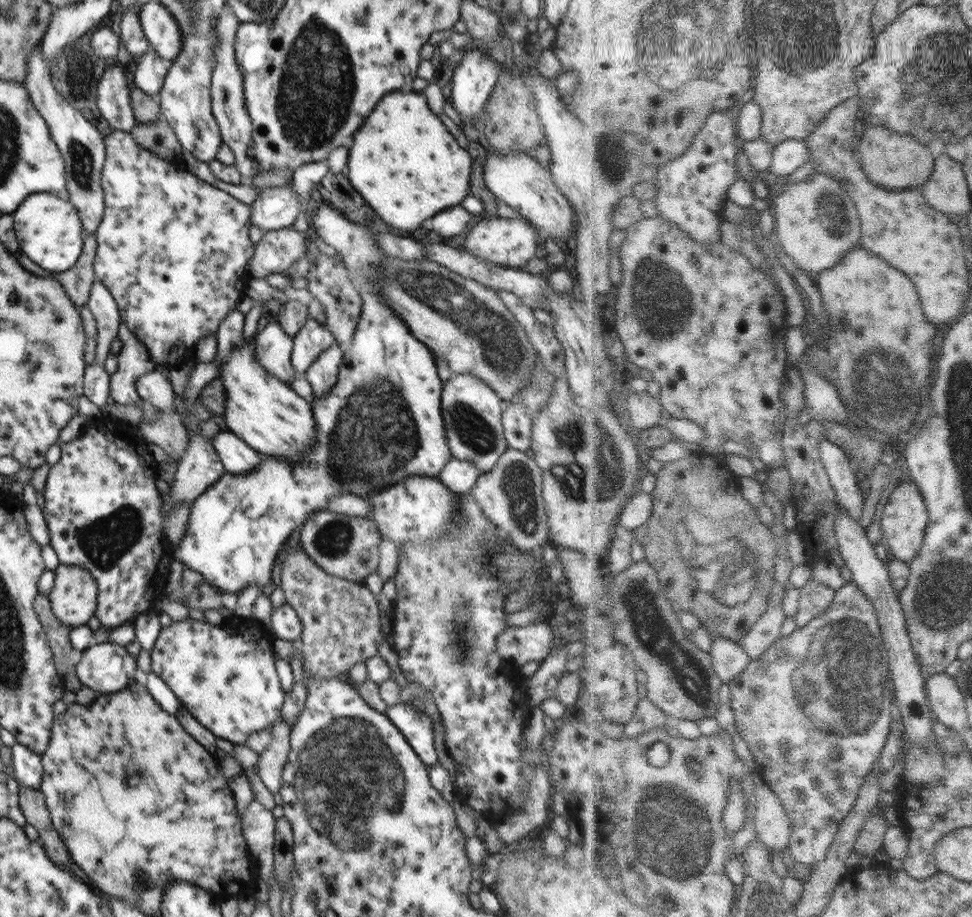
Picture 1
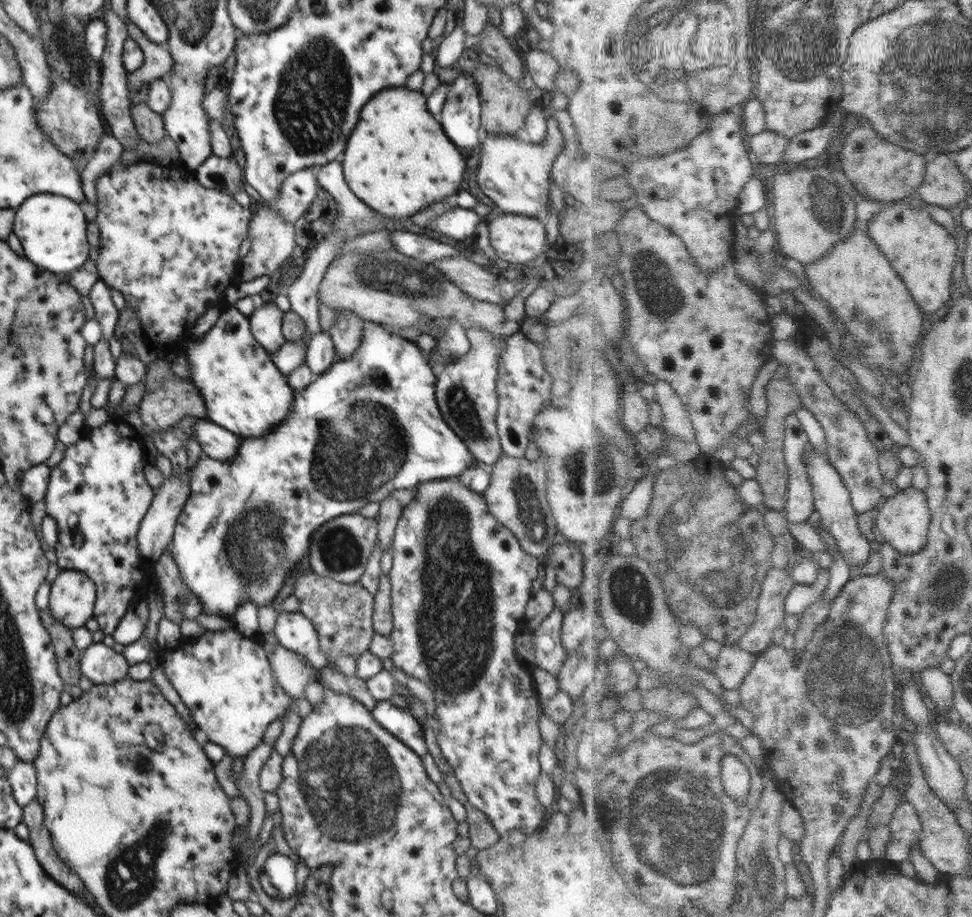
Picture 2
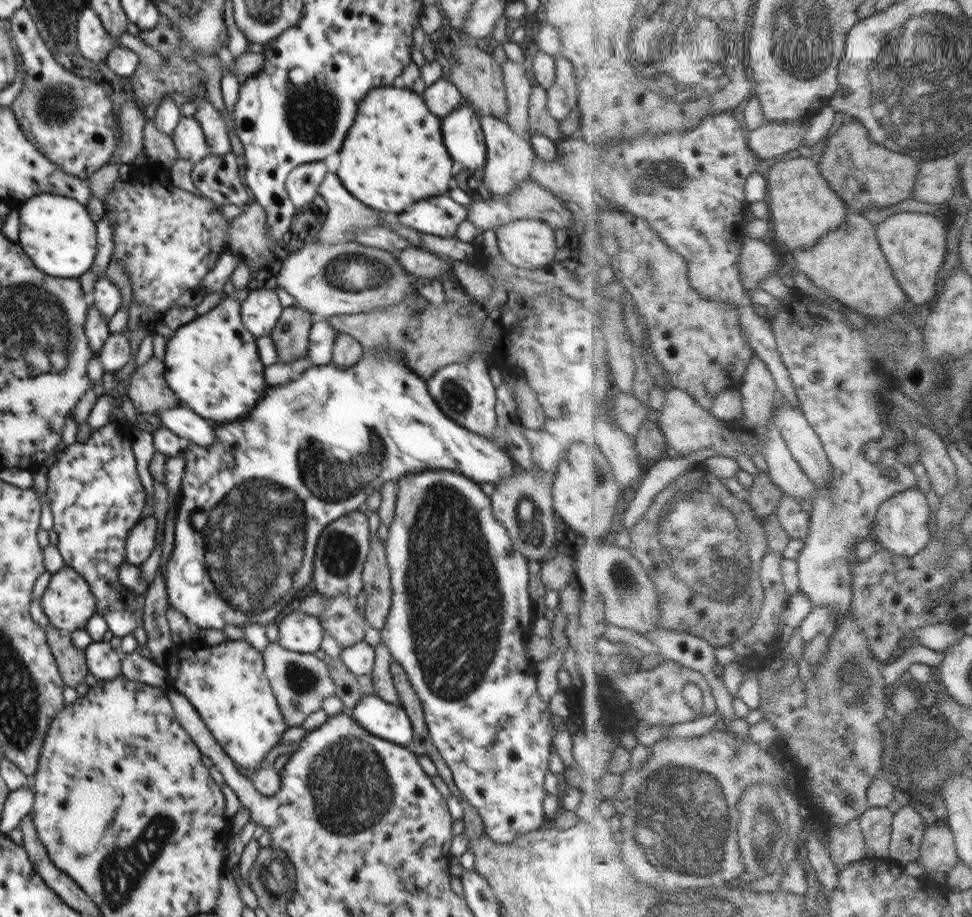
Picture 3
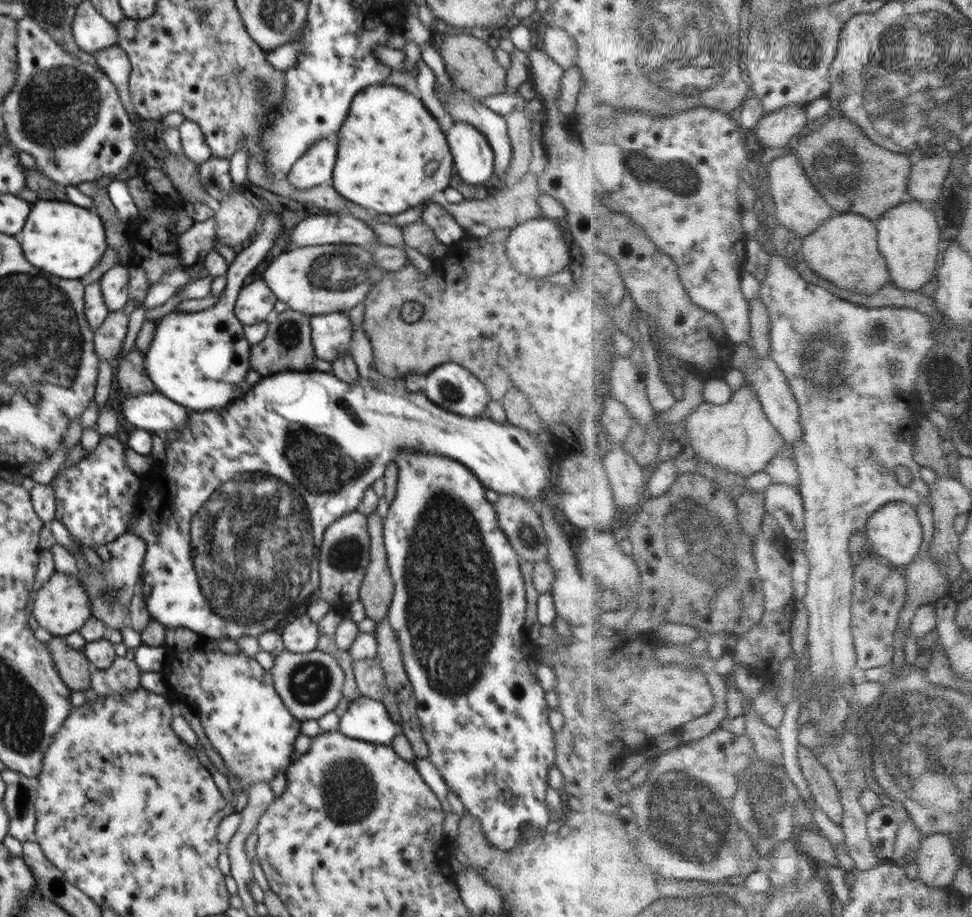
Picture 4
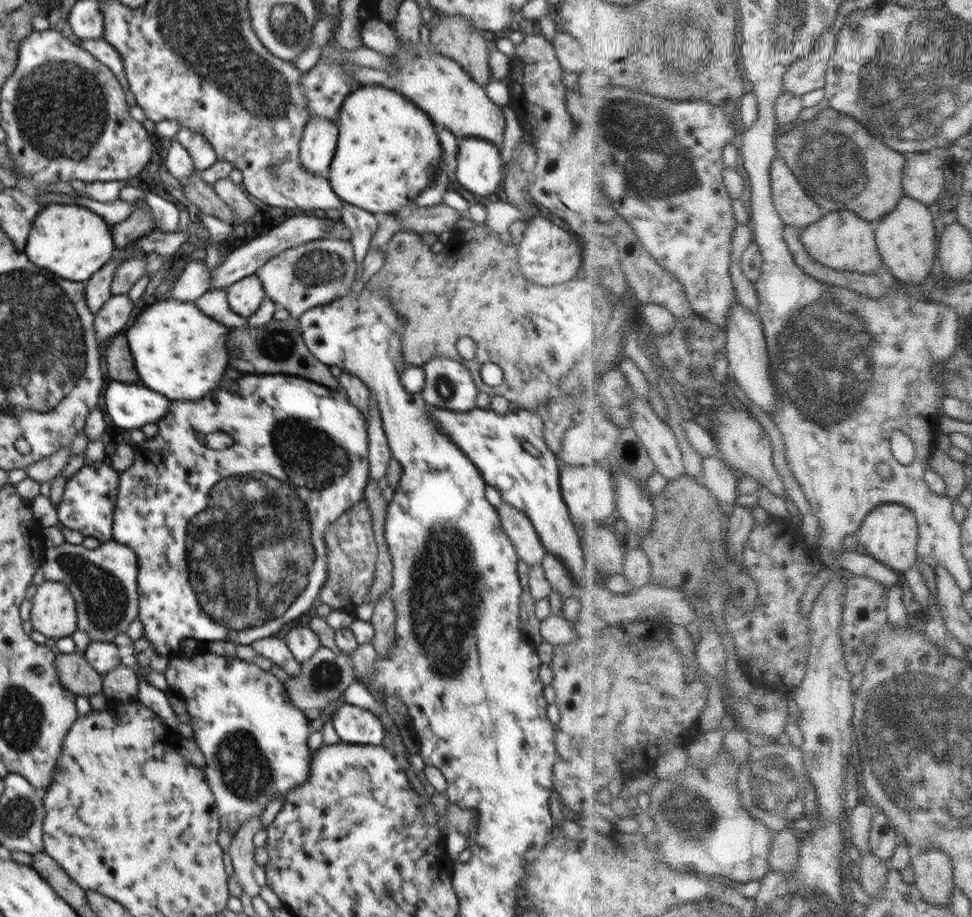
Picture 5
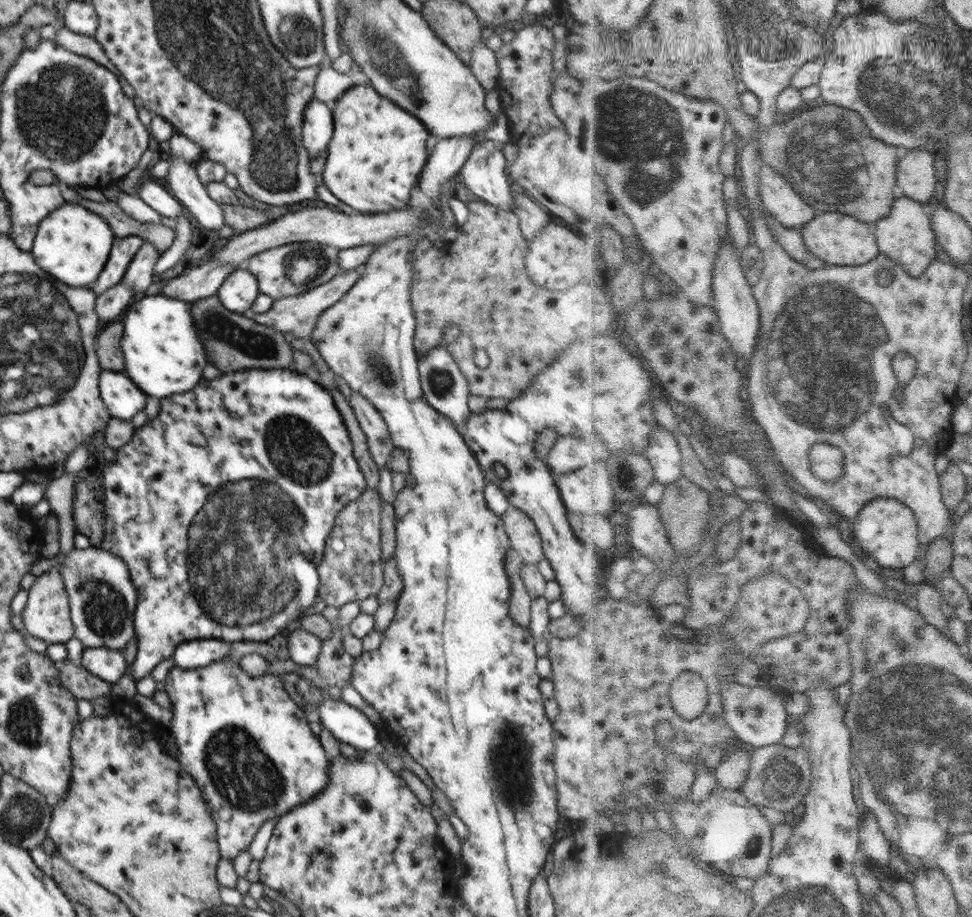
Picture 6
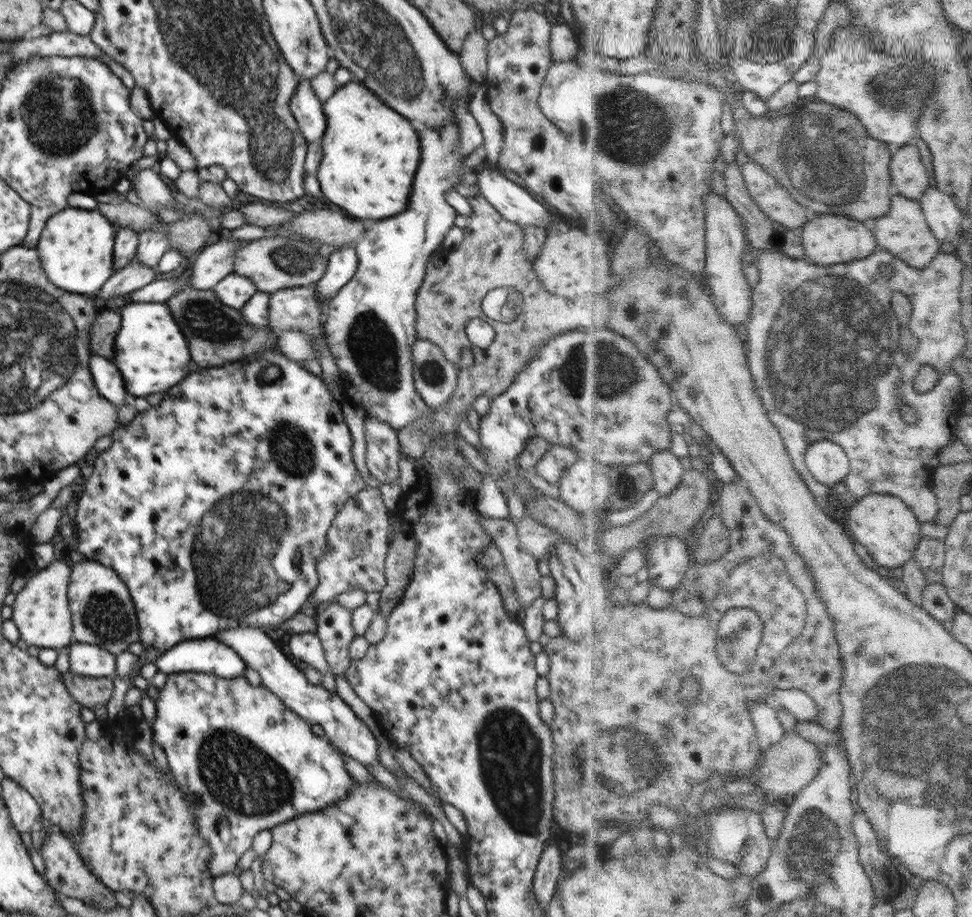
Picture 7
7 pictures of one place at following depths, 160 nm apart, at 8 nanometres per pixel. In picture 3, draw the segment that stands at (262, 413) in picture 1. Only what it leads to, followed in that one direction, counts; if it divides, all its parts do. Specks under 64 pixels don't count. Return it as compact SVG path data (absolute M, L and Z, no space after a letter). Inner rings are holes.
M226 296L208 313L196 317L168 338L164 361L164 380L180 398L182 406L210 423L232 423L246 419L246 415L258 405L265 394L264 365L258 355L256 339L241 319L241 304L232 296Z

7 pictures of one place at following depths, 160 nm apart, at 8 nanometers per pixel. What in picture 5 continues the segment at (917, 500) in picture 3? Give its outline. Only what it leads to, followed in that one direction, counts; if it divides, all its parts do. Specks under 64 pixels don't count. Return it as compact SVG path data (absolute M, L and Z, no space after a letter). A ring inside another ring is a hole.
M884 503L866 517L858 533L860 542L874 557L904 574L919 562L918 547L921 538L921 525L914 509L902 503Z

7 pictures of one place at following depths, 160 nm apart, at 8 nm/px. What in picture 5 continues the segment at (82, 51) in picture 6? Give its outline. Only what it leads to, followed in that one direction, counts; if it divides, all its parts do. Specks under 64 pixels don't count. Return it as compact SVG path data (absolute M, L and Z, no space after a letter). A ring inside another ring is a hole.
M106 39L82 40L80 46L105 64L115 74L124 92L128 92L129 82L124 70L122 55Z

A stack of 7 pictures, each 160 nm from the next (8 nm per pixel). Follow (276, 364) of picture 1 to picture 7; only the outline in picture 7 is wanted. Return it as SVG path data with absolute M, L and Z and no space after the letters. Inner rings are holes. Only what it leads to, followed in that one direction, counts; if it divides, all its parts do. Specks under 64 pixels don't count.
M232 272L213 286L214 296L233 309L241 309L257 291L256 285L245 276Z

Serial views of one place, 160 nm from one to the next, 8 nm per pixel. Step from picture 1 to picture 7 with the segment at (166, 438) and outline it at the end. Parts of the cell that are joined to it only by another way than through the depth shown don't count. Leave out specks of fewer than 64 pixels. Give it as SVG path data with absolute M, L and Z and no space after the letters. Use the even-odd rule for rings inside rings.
M114 307L101 309L94 319L90 333L90 349L92 355L112 360L114 356L114 340L121 327L119 310Z

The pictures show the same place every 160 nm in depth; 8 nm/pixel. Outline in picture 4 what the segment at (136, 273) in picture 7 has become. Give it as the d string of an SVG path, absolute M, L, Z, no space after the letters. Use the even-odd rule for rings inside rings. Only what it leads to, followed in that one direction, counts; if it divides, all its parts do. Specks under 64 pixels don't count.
M120 310L109 311L102 326L95 330L95 354L100 361L116 359L122 350L126 339L129 316Z

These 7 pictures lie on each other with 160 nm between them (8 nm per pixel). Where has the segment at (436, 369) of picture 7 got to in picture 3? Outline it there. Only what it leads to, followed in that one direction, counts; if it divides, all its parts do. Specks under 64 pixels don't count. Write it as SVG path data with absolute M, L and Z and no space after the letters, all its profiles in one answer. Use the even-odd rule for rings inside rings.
M486 352L474 356L464 363L451 363L440 368L434 376L426 379L426 386L436 405L446 417L454 420L470 432L480 436L497 438L497 394L489 376L489 365L484 359Z

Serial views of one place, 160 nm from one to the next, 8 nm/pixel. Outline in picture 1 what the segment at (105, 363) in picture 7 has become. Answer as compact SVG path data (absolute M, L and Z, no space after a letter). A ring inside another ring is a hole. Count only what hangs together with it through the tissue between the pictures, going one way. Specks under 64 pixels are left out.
M220 430L212 440L226 473L246 475L261 465L261 454L237 434Z

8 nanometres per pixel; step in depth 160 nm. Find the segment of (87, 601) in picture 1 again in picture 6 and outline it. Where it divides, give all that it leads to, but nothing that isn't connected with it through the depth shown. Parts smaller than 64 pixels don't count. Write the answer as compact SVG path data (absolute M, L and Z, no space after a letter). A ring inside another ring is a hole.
M55 566L46 574L36 577L28 591L28 600L21 615L22 626L26 633L45 640L48 645L66 644L74 637L74 628L70 616L69 596L59 568Z

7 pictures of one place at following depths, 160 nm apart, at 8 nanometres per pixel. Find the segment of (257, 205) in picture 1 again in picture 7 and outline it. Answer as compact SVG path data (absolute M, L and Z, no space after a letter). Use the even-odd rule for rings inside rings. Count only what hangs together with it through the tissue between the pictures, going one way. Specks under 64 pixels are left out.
M301 78L293 98L290 99L289 107L307 142L321 140L327 129L323 103L315 95L307 78Z

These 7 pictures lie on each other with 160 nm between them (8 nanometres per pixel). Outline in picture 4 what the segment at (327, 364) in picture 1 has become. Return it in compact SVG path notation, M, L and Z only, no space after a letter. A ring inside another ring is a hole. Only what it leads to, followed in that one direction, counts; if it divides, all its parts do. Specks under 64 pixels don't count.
M348 313L311 315L311 341L316 358L334 362L350 353L352 323Z

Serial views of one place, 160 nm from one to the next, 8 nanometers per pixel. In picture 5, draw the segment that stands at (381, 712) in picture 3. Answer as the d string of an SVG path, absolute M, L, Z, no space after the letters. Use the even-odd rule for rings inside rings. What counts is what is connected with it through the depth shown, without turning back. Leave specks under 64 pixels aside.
M346 703L331 722L343 743L382 745L385 726L370 710Z

